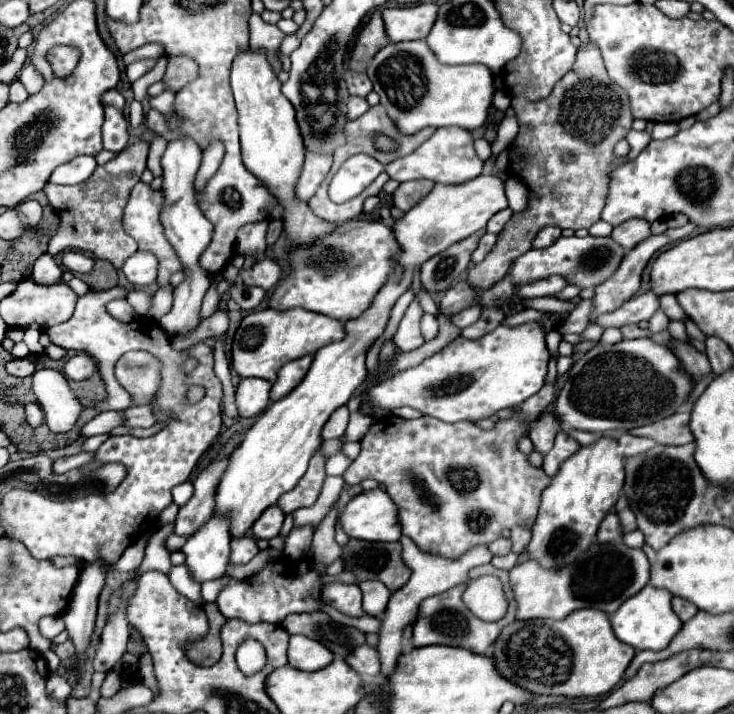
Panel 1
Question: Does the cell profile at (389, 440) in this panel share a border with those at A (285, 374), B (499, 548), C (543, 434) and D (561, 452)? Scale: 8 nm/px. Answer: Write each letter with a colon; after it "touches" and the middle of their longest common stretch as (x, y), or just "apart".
A: apart
B: touches (493, 540)
C: touches (531, 423)
D: touches (546, 472)

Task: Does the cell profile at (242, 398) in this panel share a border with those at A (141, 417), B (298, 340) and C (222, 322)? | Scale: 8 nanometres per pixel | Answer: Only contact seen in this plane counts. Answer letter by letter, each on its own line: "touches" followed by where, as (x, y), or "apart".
A: apart
B: touches (258, 378)
C: apart

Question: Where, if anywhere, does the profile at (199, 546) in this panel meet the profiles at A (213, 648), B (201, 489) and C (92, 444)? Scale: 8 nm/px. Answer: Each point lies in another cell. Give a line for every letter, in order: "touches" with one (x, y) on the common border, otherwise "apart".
A: apart
B: touches (200, 527)
C: apart

